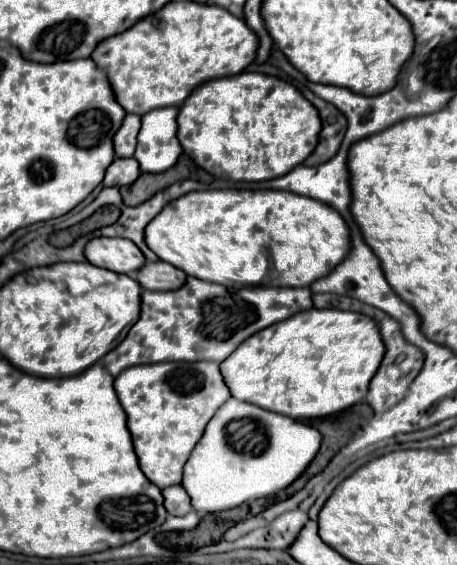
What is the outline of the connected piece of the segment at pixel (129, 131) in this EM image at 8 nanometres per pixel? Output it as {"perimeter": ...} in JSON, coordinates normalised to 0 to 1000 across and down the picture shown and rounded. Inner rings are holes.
{"perimeter":[[[278,200],[269,211],[269,221],[260,225],[260,232],[247,242],[256,278],[291,278],[304,228],[309,228],[309,207]]]}

